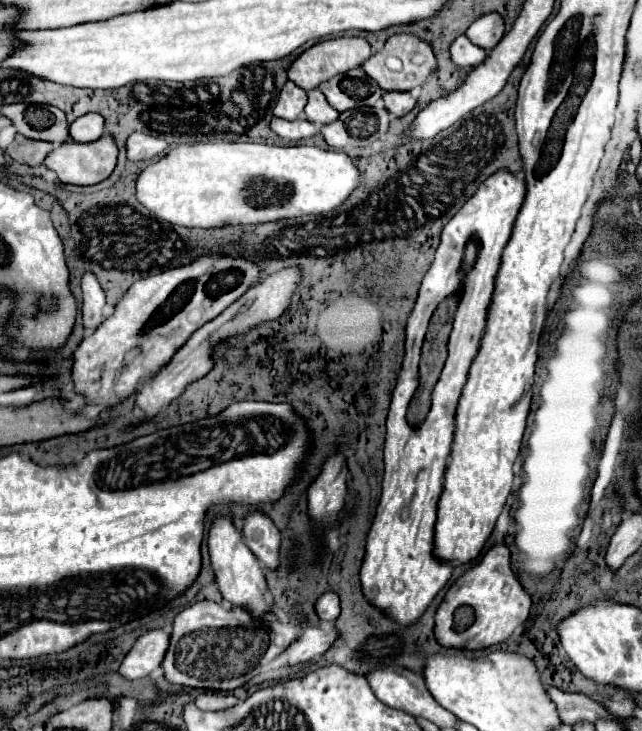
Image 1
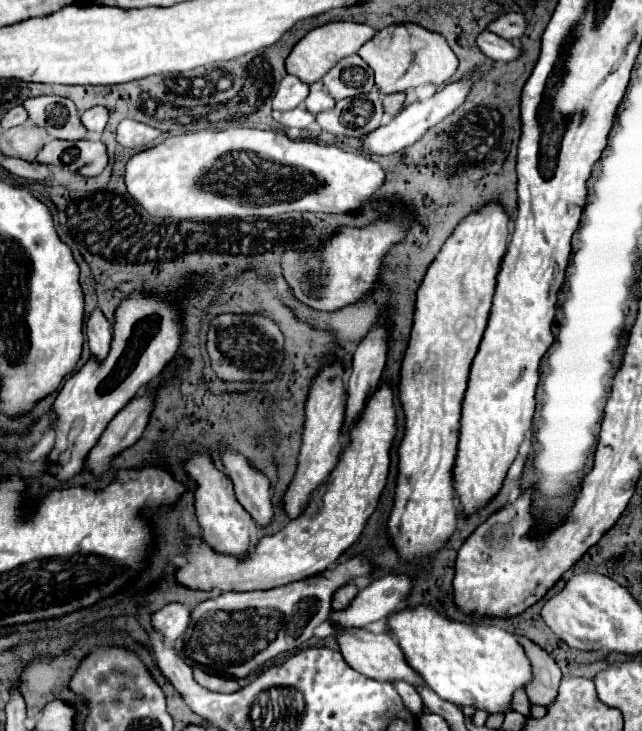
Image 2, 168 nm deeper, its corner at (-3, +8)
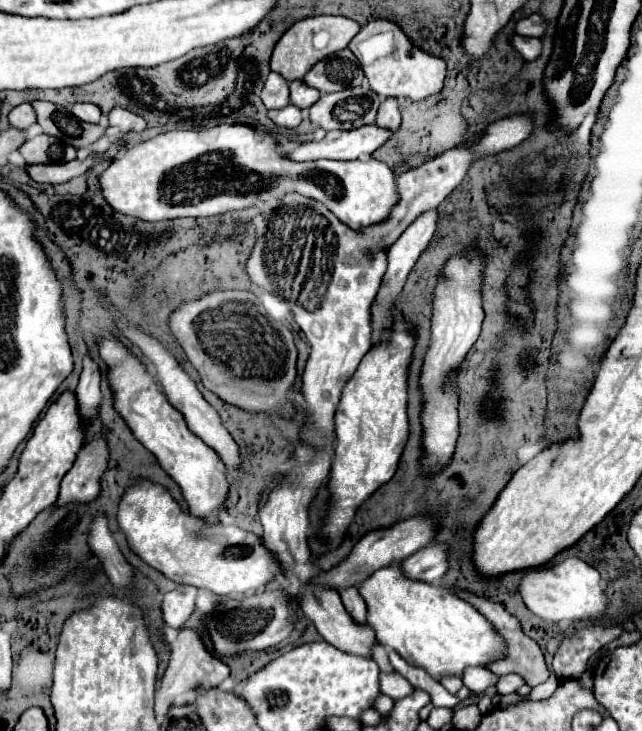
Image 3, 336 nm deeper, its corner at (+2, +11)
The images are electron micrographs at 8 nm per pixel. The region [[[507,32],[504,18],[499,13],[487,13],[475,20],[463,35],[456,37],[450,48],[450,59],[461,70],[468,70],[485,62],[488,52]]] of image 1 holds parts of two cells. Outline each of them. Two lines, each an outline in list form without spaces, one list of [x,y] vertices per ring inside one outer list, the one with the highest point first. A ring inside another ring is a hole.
[[[493,12],[475,20],[465,35],[472,43],[490,52],[501,41],[505,32],[507,28],[503,16]]]
[[[464,34],[456,37],[450,48],[450,59],[461,70],[468,70],[485,62],[488,52],[484,48],[472,43]]]

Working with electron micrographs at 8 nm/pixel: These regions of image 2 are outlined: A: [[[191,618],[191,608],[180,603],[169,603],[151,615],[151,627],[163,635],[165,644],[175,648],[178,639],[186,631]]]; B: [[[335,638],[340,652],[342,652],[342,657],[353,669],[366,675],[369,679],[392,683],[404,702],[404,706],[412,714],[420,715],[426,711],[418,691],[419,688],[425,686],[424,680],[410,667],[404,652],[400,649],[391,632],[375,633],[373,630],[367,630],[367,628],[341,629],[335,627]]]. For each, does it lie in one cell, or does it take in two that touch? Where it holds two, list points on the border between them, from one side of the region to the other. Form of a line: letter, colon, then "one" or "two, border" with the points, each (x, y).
A: one
B: two, border (392, 683), (395, 681), (408, 682), (417, 690)

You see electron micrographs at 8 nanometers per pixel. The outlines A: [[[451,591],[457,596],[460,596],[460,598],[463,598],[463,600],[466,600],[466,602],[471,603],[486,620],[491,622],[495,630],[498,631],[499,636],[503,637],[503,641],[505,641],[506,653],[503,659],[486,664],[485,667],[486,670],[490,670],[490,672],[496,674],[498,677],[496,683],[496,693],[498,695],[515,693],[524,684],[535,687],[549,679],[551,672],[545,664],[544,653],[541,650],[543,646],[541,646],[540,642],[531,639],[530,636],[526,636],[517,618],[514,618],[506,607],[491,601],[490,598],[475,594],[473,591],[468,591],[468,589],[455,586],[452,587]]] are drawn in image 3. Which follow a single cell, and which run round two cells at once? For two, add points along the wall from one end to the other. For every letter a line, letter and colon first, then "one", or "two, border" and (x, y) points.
A: two, border (498, 677), (504, 673), (516, 672), (526, 683)

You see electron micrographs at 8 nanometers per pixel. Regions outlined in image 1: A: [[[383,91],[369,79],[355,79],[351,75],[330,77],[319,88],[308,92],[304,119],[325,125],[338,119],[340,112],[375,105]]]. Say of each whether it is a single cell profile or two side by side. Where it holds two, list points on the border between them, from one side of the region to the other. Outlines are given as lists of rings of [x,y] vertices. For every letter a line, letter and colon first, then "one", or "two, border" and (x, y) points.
A: two, border (318, 89), (326, 100), (339, 112)

